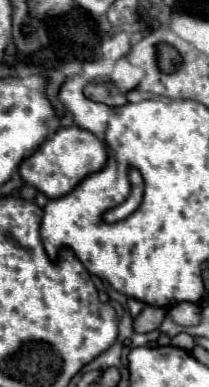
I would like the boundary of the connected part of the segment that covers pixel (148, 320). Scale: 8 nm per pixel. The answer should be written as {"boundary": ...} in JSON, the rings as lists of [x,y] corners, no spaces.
{"boundary":[[[147,305],[147,307],[141,311],[141,315],[135,319],[133,329],[135,329],[137,333],[149,333],[149,331],[153,331],[153,329],[157,329],[157,327],[161,325],[165,313],[167,313],[167,311],[161,309],[161,307]]]}

